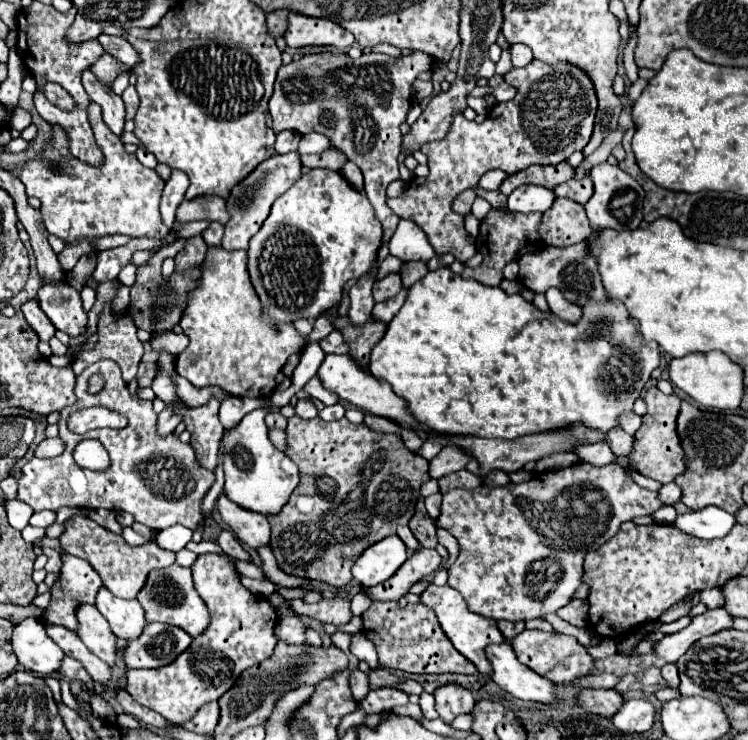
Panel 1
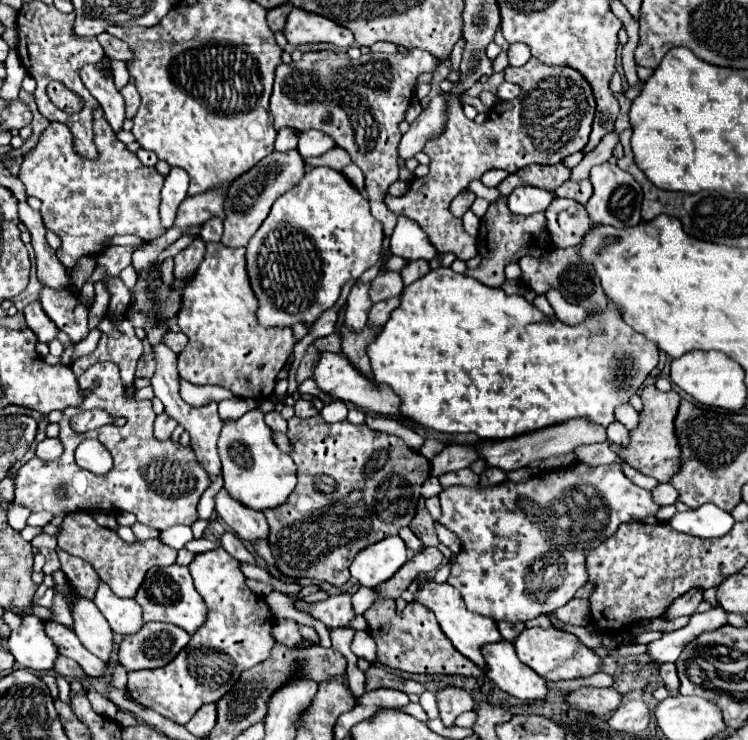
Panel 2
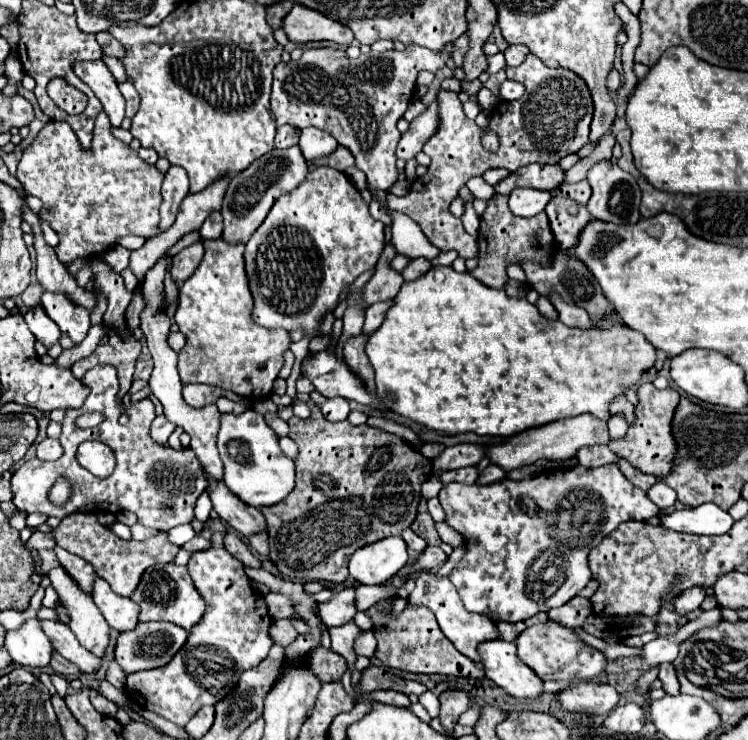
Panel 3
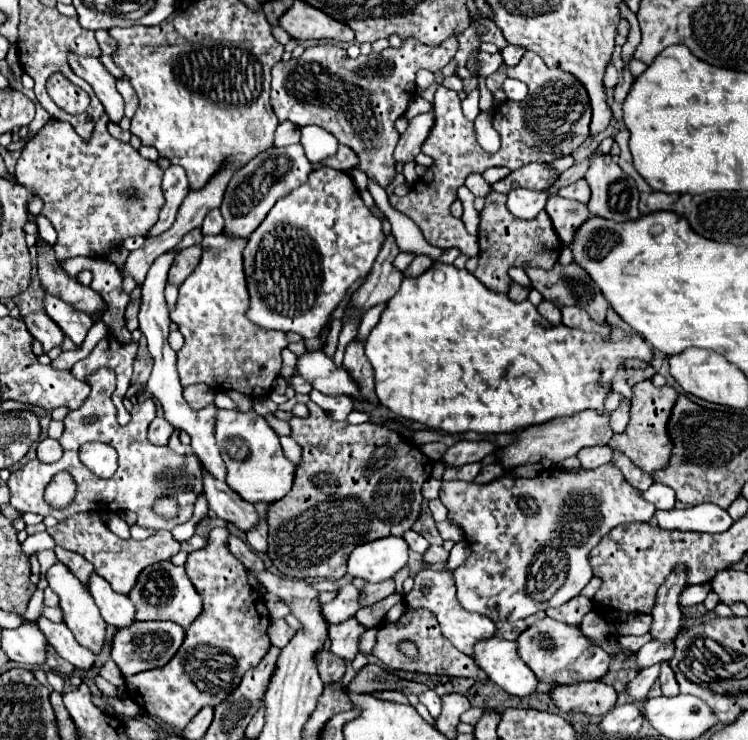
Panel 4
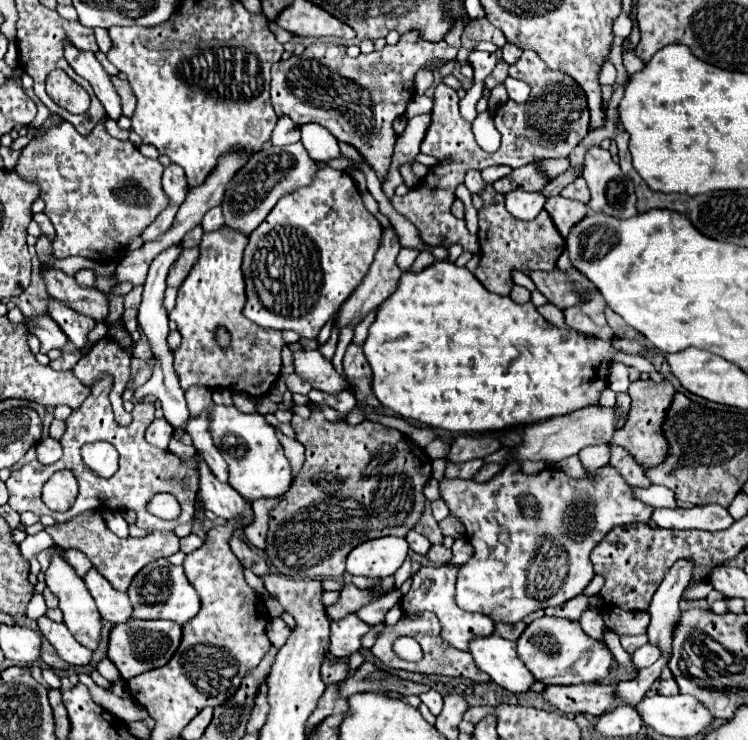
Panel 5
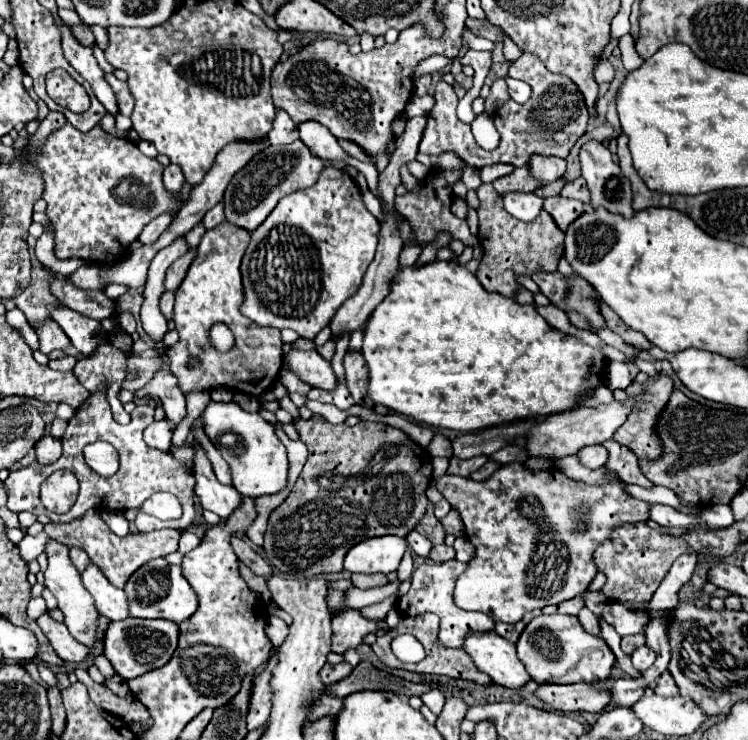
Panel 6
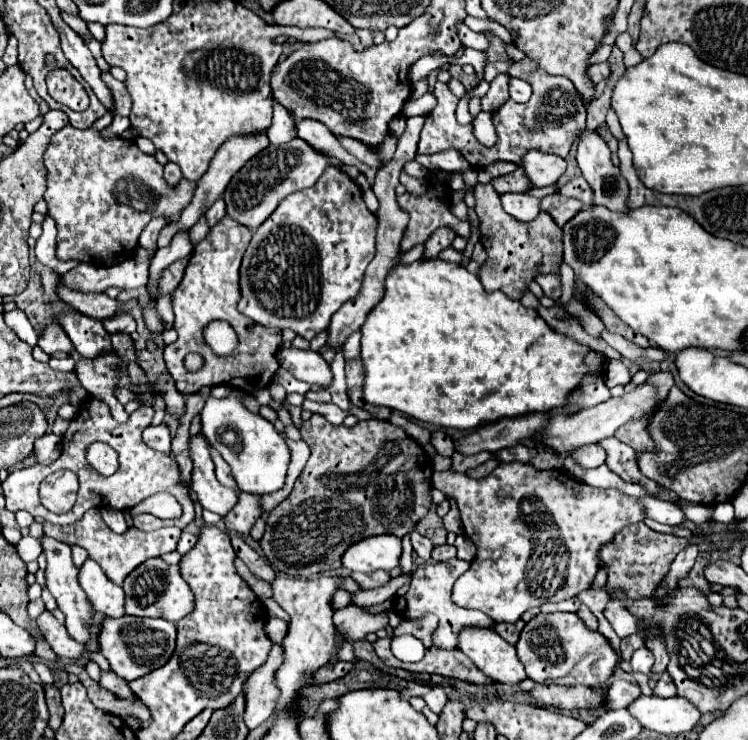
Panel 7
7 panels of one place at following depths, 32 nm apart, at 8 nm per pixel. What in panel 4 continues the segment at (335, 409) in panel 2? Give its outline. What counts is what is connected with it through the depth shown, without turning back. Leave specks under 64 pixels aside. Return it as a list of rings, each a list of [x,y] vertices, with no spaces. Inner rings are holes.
[[[312,390],[310,392],[310,400],[316,402],[324,412],[330,412],[334,420],[346,420],[346,416],[354,410],[354,400],[350,396],[324,396],[322,392]]]

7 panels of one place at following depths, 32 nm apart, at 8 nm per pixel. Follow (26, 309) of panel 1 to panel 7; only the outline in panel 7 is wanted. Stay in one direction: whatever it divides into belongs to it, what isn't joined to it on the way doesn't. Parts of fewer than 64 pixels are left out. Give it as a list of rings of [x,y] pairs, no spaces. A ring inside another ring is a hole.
[[[52,324],[44,330],[44,334],[40,336],[38,340],[38,346],[46,352],[46,354],[54,354],[54,352],[66,352],[70,354],[72,348],[72,342],[68,340],[68,336],[64,336],[64,330],[58,326],[58,324]]]

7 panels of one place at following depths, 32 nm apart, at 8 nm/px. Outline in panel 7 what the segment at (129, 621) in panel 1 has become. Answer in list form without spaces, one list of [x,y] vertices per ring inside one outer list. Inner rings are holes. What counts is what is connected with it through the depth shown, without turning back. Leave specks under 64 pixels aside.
[[[86,560],[86,564],[80,566],[78,570],[78,582],[82,586],[82,590],[86,592],[88,600],[92,602],[94,610],[118,618],[124,616],[124,592],[120,586],[112,584],[112,580],[108,580],[104,576],[104,570],[94,562],[94,560]]]

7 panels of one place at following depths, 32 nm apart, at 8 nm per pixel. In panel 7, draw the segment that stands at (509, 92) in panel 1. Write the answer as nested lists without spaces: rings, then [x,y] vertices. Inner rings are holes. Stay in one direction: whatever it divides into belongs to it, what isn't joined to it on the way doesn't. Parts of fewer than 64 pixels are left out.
[[[512,78],[510,80],[510,98],[514,102],[526,102],[532,94],[532,86],[520,78]]]

